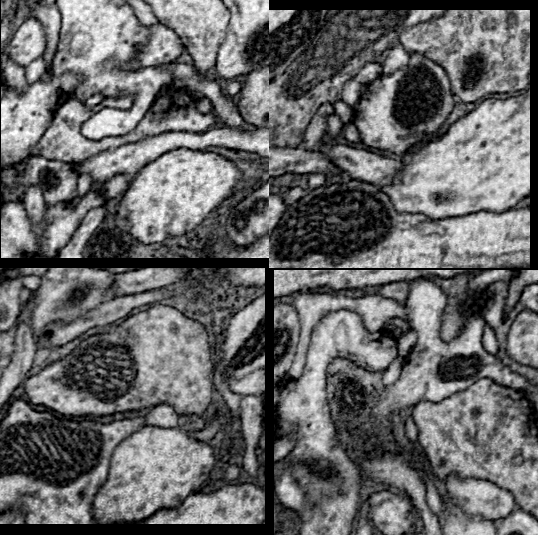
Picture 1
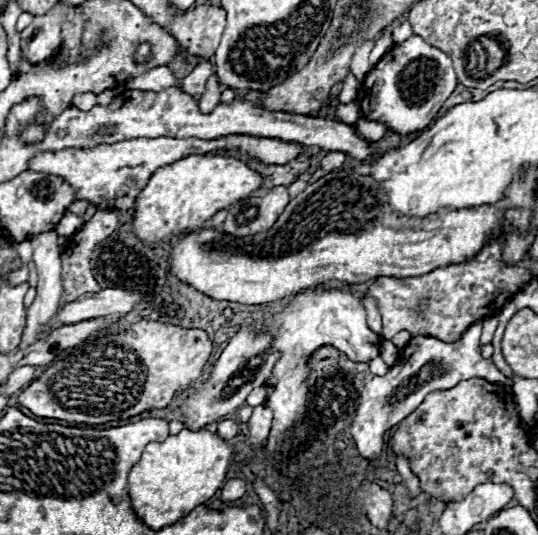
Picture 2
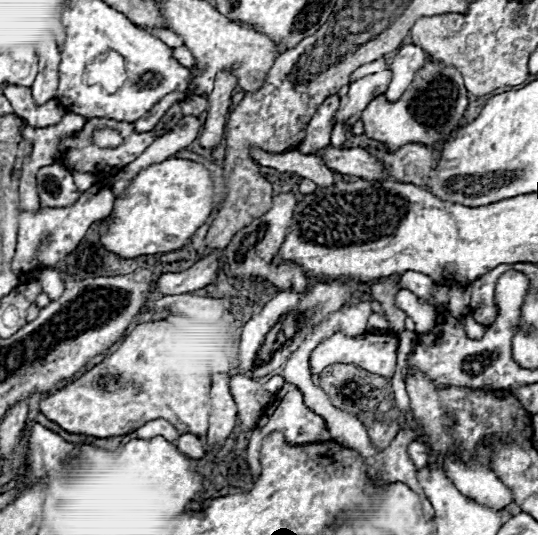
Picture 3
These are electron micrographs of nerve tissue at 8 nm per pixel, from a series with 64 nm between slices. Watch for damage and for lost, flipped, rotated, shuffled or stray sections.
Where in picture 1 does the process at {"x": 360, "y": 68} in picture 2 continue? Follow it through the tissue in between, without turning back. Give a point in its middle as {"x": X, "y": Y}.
{"x": 353, "y": 91}

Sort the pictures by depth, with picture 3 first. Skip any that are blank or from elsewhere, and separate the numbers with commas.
3, 1, 2

